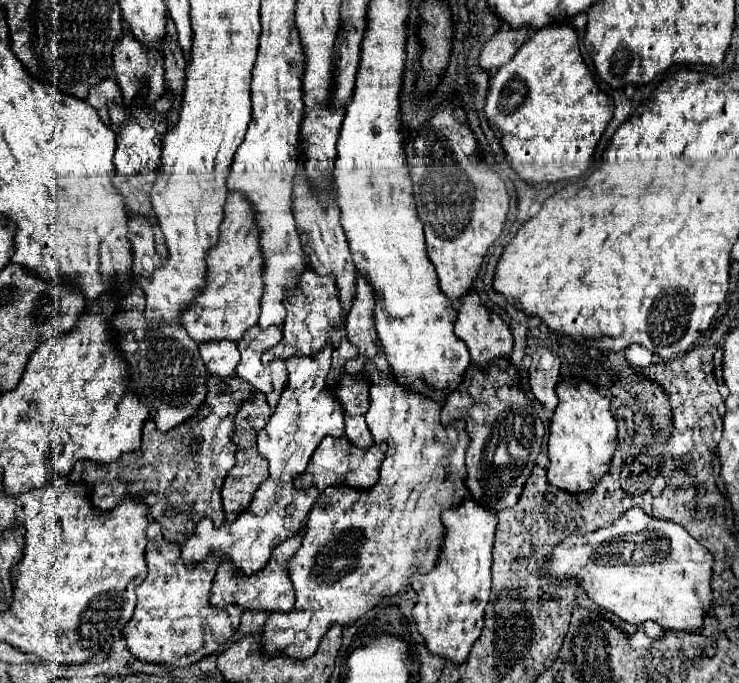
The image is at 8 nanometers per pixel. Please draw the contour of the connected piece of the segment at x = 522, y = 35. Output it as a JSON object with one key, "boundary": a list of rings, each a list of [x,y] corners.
{"boundary":[[[521,26],[521,28],[499,28],[491,40],[485,42],[483,52],[479,56],[479,66],[487,72],[501,68],[505,62],[509,62],[515,52],[525,44],[527,36],[529,36],[531,28],[529,26]]]}

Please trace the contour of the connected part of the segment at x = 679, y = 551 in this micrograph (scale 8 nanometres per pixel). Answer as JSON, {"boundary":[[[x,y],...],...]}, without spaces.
{"boundary":[[[633,506],[607,528],[587,536],[569,536],[549,556],[545,566],[555,578],[577,578],[585,592],[603,608],[617,614],[629,624],[641,626],[647,620],[661,624],[665,630],[695,632],[701,630],[705,616],[713,606],[713,554],[695,538],[671,520],[659,520],[645,514],[643,508]]]}

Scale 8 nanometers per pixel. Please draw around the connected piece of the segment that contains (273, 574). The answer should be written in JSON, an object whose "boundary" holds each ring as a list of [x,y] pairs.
{"boundary":[[[305,522],[303,526],[299,528],[299,532],[293,536],[293,538],[287,538],[283,540],[271,554],[269,558],[269,564],[251,574],[251,576],[245,576],[241,572],[237,572],[237,568],[233,566],[233,562],[229,558],[221,560],[219,562],[219,568],[217,568],[217,574],[215,574],[215,580],[213,580],[213,590],[211,590],[211,602],[213,606],[225,606],[225,604],[239,604],[243,610],[245,608],[257,608],[257,610],[281,610],[281,612],[289,612],[293,606],[295,606],[295,592],[293,592],[293,584],[289,580],[289,570],[287,570],[287,560],[293,556],[293,552],[301,546],[301,540],[303,540],[303,534],[305,534]]]}

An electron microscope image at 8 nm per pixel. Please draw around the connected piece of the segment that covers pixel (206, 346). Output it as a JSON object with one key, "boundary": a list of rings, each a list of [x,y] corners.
{"boundary":[[[211,340],[199,344],[201,358],[207,370],[215,376],[229,378],[235,374],[235,366],[239,362],[239,350],[231,340]]]}

